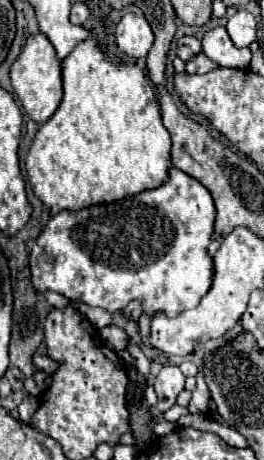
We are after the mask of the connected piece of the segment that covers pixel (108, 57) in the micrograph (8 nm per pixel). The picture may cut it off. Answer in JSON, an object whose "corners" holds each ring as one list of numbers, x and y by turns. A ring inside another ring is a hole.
{"corners":[[105,20,93,24,91,36,73,48,61,62,61,68,63,100,55,114,41,124,25,160,35,196,51,214,57,214,59,210,79,210,91,204,115,202,163,184,171,166,171,138,161,124,155,92,147,82,145,72,135,66,135,62,121,60,109,50]]}

